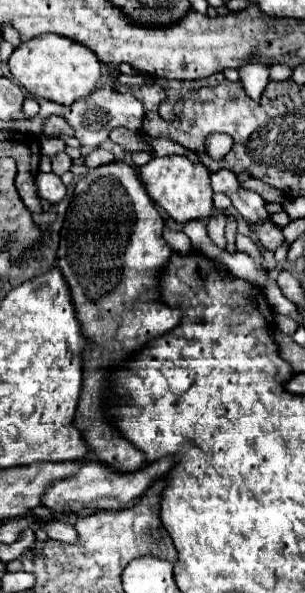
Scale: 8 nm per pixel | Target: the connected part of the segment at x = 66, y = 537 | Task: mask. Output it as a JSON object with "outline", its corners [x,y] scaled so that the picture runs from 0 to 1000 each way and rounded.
{"outline":[[[154,879],[141,885],[141,892],[154,895],[154,902],[167,909],[187,909],[187,912],[207,912],[207,916],[246,916],[246,912],[259,912],[259,899],[220,879],[167,879],[167,882]]]}

